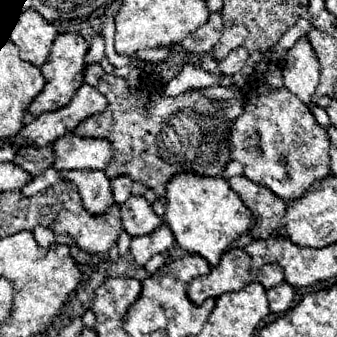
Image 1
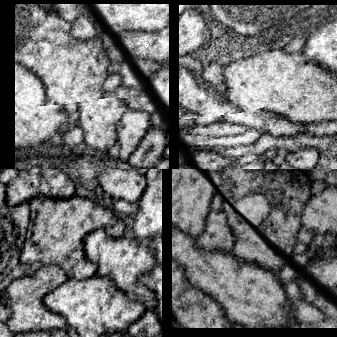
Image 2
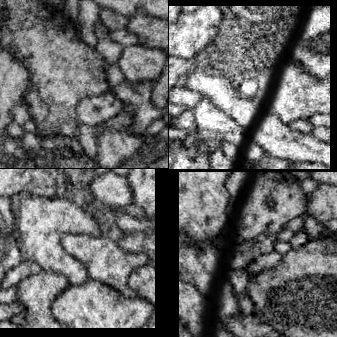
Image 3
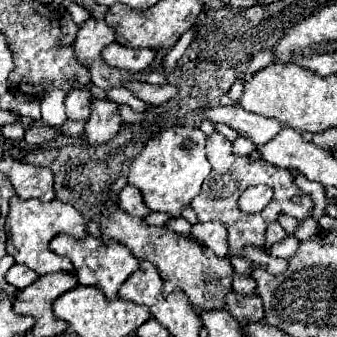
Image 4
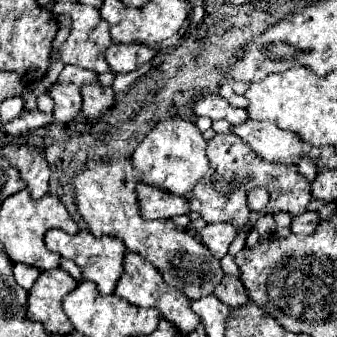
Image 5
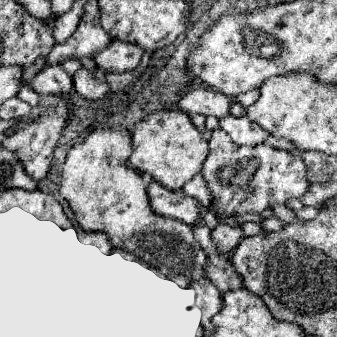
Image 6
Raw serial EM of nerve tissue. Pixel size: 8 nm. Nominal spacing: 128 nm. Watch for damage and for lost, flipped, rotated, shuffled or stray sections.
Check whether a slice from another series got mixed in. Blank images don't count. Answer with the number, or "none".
none

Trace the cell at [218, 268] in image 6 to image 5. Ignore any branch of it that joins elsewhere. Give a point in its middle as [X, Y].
[231, 290]

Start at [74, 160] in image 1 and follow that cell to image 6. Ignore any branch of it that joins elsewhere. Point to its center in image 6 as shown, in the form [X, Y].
[119, 57]

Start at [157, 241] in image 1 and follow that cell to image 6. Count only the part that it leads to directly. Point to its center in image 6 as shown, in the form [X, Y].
[171, 204]

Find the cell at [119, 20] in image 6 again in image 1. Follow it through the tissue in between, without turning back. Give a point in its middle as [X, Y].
[64, 71]

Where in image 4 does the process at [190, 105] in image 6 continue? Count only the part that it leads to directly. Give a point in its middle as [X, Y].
[254, 126]

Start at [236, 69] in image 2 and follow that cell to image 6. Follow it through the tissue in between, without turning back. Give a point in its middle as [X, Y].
[336, 120]

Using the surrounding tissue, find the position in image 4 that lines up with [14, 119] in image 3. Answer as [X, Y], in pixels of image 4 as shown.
[8, 118]

